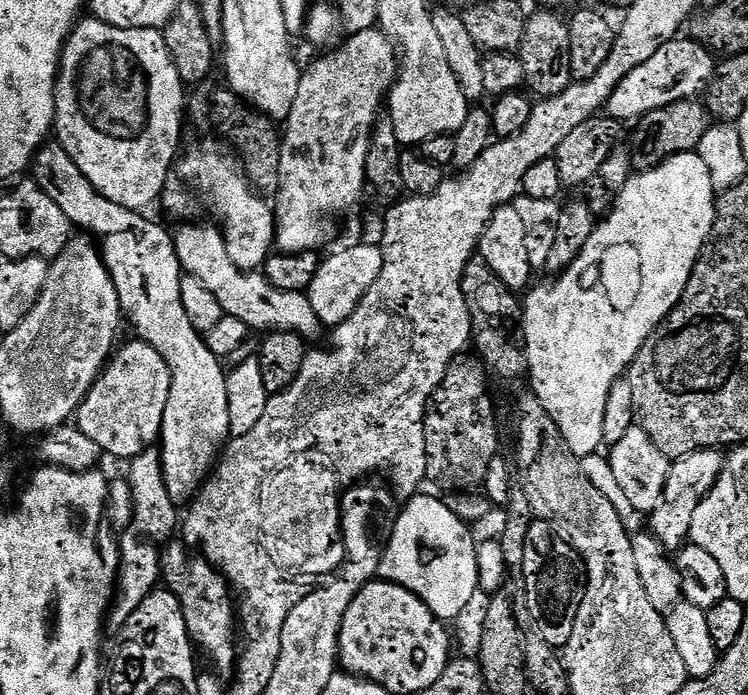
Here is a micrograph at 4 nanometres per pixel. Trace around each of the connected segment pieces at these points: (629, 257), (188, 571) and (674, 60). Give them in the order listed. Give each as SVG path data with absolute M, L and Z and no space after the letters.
M697 151L678 154L674 158L663 160L662 163L649 167L647 170L637 171L626 182L625 189L618 194L616 204L611 212L595 225L593 233L590 234L590 240L582 248L580 256L575 258L568 269L555 277L556 285L538 285L539 283L537 283L523 297L522 323L524 326L524 350L528 354L527 379L532 380L533 389L531 388L531 391L536 399L542 402L546 414L550 414L550 418L554 418L566 446L570 446L570 450L575 456L583 458L593 455L599 449L596 447L601 447L604 444L602 418L606 418L606 398L610 398L610 390L614 386L614 382L627 373L628 367L632 365L638 354L638 350L642 350L646 338L650 338L650 334L654 334L656 327L668 317L670 310L674 310L674 306L682 298L682 294L686 290L686 282L690 282L690 274L694 270L700 252L704 249L710 230L714 226L717 195L718 193L711 184L710 170L707 168L707 164L702 162Z
M180 542L169 543L163 549L160 567L167 591L174 593L182 606L193 645L212 655L217 673L231 673L238 660L238 608L228 581L203 556L193 554Z
M677 38L666 42L666 46L662 46L662 50L654 54L654 58L642 62L638 70L630 70L630 74L626 74L622 82L618 82L618 90L610 94L606 105L607 115L621 122L636 122L648 112L665 108L679 100L699 97L716 75L717 61L703 44L692 38L684 39Z

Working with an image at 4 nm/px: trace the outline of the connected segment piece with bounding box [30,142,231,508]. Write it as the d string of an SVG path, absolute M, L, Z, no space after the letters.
M58 142L45 143L44 147L36 151L30 165L31 179L35 180L36 185L42 190L46 190L46 194L50 194L50 198L57 206L62 209L62 214L66 214L66 218L77 229L85 228L89 237L95 238L98 241L98 247L104 257L104 264L108 268L110 278L114 282L114 286L118 290L118 298L120 299L120 311L125 317L132 319L132 324L136 327L135 335L144 343L154 346L154 350L158 350L158 354L162 354L162 358L166 362L166 366L172 375L170 382L170 399L166 402L166 414L162 414L162 430L160 431L160 439L158 447L160 449L160 457L162 458L162 466L164 467L164 477L166 478L166 490L170 493L170 502L177 504L177 507L184 508L189 505L189 502L195 497L202 486L204 480L213 471L216 466L221 448L228 442L230 438L230 416L228 416L228 394L227 394L227 371L221 362L221 359L216 356L209 348L207 339L197 330L192 322L190 316L186 313L186 308L182 305L182 286L180 285L182 279L182 269L179 262L178 254L176 253L176 241L173 233L167 232L160 224L155 224L152 220L147 220L144 214L131 208L123 208L114 202L110 202L105 196L100 194L92 183L86 178L86 174L82 174L82 170L78 170L78 166L74 166L74 158L70 158L70 154L66 154L66 150Z

